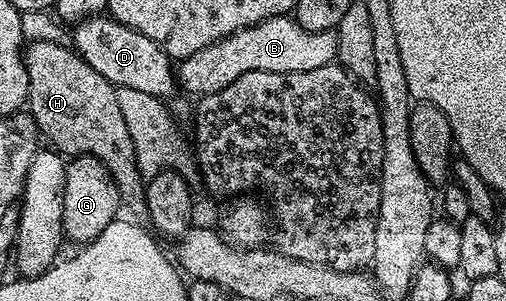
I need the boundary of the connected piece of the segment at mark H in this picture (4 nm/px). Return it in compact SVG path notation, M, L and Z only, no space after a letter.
M30 41L23 57L29 81L27 110L37 121L38 131L44 137L46 134L62 155L90 154L98 158L111 172L122 203L126 207L144 207L145 186L136 166L131 135L116 100L118 87L103 80L103 76L68 45Z

